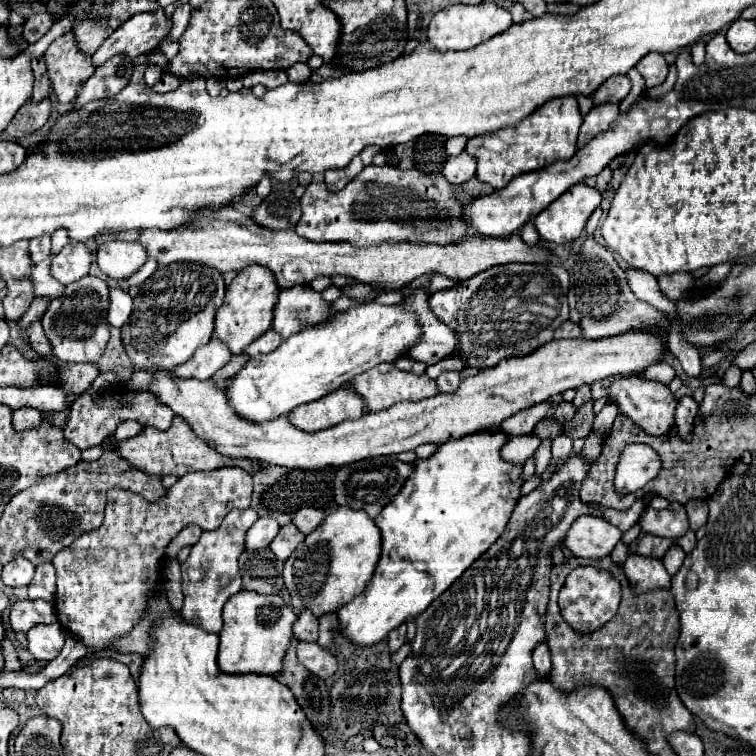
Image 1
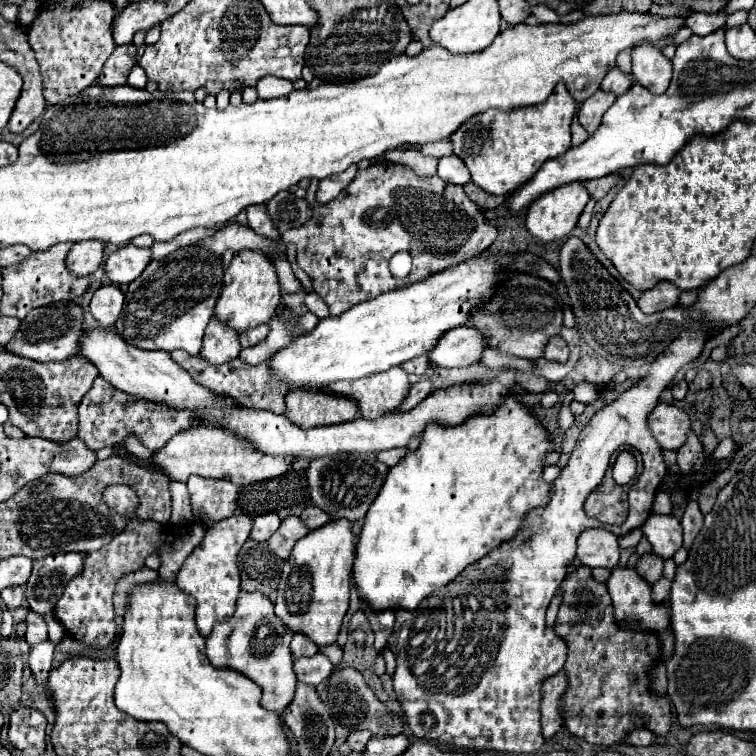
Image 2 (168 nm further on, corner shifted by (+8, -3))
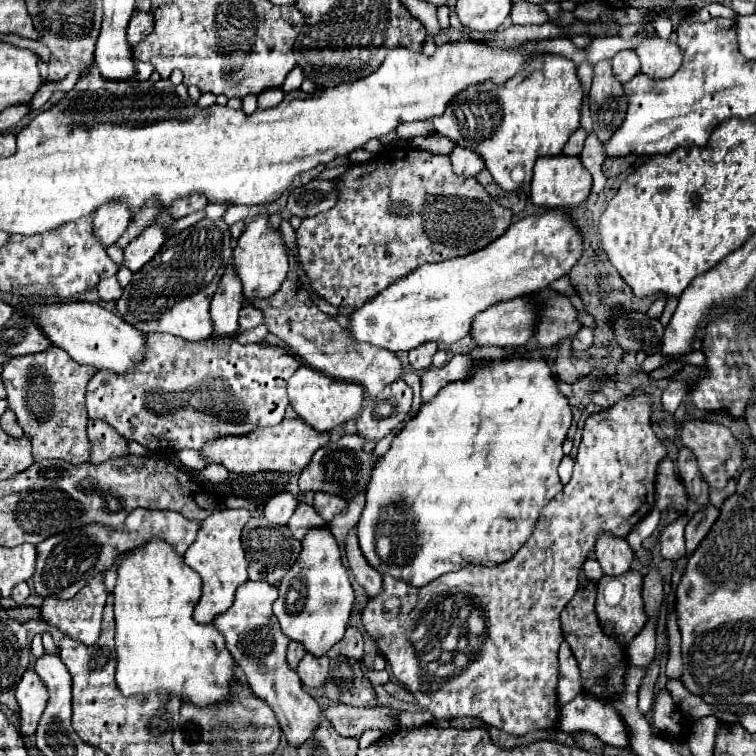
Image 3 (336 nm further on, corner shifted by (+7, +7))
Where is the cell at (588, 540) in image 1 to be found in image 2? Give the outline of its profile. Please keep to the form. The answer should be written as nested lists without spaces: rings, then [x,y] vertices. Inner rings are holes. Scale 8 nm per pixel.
[[[590,528],[578,538],[578,560],[588,568],[614,570],[620,560],[618,538],[604,528]]]

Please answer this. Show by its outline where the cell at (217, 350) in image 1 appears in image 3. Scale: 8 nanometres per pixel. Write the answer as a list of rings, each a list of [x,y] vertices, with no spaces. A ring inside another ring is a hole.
[[[233,266],[227,268],[225,276],[219,282],[219,288],[211,300],[211,322],[215,336],[235,336],[239,330],[239,312],[245,304],[241,282],[233,272]]]

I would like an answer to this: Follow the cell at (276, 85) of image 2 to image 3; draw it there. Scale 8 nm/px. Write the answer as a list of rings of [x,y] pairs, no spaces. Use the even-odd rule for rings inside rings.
[[[267,88],[259,94],[259,108],[269,108],[269,106],[277,106],[283,100],[283,90],[281,88]]]

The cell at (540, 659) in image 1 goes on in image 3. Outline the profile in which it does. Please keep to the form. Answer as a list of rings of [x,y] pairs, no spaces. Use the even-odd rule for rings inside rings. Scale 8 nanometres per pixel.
[[[565,640],[559,648],[559,674],[561,674],[561,678],[559,678],[559,686],[557,686],[557,698],[559,698],[559,704],[565,706],[583,690],[579,666]]]

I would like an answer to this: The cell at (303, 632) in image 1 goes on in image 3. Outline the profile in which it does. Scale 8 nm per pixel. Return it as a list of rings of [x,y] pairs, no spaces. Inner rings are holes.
[[[289,642],[289,650],[287,650],[287,662],[295,668],[299,664],[299,660],[305,656],[305,648],[299,642]]]

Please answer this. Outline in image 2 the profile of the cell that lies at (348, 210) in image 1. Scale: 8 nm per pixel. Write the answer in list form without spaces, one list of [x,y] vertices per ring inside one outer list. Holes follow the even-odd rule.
[[[388,162],[388,174],[384,178],[378,178],[370,174],[368,170],[360,170],[354,180],[328,204],[316,202],[316,190],[318,180],[310,180],[310,188],[306,194],[306,200],[314,208],[312,220],[308,224],[288,230],[282,234],[282,242],[296,244],[298,248],[298,266],[310,276],[314,282],[314,292],[328,304],[330,316],[340,316],[348,308],[372,300],[380,296],[380,292],[388,292],[396,286],[418,282],[434,272],[446,270],[454,264],[466,262],[474,256],[480,256],[484,250],[492,246],[492,242],[498,236],[496,224],[488,222],[484,218],[482,208],[478,208],[464,192],[462,186],[454,186],[438,178],[436,174],[432,178],[420,178],[410,168],[402,164]],[[406,250],[412,256],[412,270],[406,278],[396,280],[390,274],[390,260],[396,252]]]

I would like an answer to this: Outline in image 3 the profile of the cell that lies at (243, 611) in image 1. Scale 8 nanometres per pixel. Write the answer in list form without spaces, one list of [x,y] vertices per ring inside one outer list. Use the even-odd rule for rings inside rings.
[[[247,580],[237,588],[233,606],[225,614],[219,614],[213,626],[225,636],[227,650],[233,654],[239,668],[247,676],[251,690],[273,708],[287,742],[299,746],[311,736],[319,722],[319,704],[303,690],[301,678],[297,678],[297,670],[293,670],[287,662],[285,654],[289,638],[281,634],[279,622],[273,616],[271,608],[275,600],[277,588],[273,584]]]

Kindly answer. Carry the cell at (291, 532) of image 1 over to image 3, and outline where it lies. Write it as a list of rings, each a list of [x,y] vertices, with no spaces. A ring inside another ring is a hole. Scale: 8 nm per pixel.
[[[299,502],[297,510],[293,512],[293,518],[291,518],[289,524],[287,524],[287,530],[289,530],[297,540],[301,540],[309,528],[313,528],[313,526],[323,526],[323,524],[325,524],[325,520],[315,512],[313,506],[309,506],[309,504],[305,504],[305,502]]]

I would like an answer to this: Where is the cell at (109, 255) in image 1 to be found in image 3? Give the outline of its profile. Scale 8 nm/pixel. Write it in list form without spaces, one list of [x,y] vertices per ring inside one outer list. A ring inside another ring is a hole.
[[[157,226],[143,230],[123,248],[123,266],[127,266],[131,272],[137,272],[145,262],[149,262],[149,258],[153,258],[153,254],[157,254],[165,238],[165,232]]]

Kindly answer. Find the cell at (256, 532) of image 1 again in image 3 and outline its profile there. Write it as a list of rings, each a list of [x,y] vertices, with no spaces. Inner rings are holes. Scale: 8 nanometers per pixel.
[[[281,492],[277,496],[273,496],[265,508],[263,508],[263,516],[271,522],[271,524],[277,524],[277,526],[283,526],[289,522],[293,510],[297,508],[299,500],[291,494],[291,492]]]

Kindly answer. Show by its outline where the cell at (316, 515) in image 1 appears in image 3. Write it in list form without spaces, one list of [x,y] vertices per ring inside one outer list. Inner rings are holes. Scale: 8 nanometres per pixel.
[[[317,492],[313,508],[317,510],[317,514],[321,514],[321,518],[325,518],[325,522],[331,522],[337,514],[341,514],[347,508],[347,500],[331,496],[331,494],[325,494],[325,492],[323,494]]]

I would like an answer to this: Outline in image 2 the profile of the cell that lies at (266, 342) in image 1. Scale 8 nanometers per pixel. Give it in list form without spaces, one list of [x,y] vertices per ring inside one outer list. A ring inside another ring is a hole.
[[[260,324],[260,326],[256,326],[256,328],[250,328],[248,332],[242,332],[242,334],[240,334],[240,344],[242,344],[242,348],[260,344],[260,342],[268,336],[268,330],[270,330],[268,324]]]

